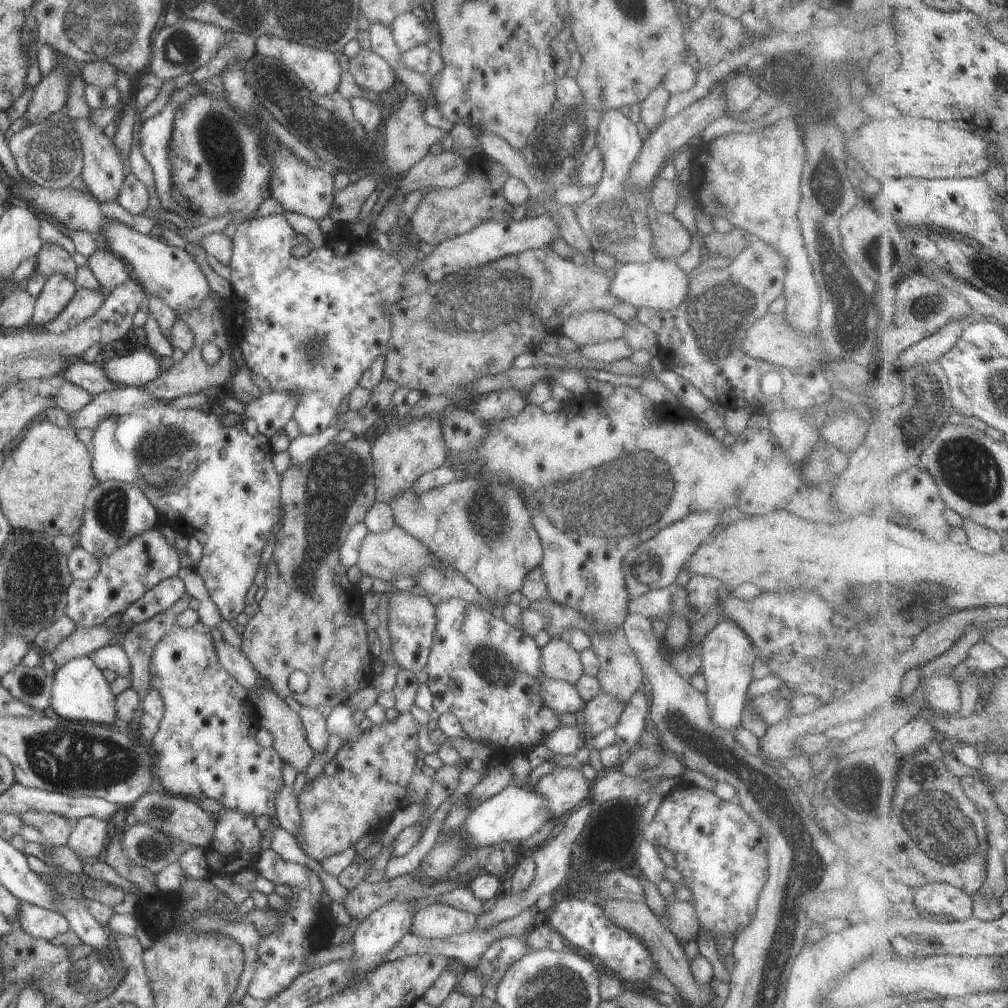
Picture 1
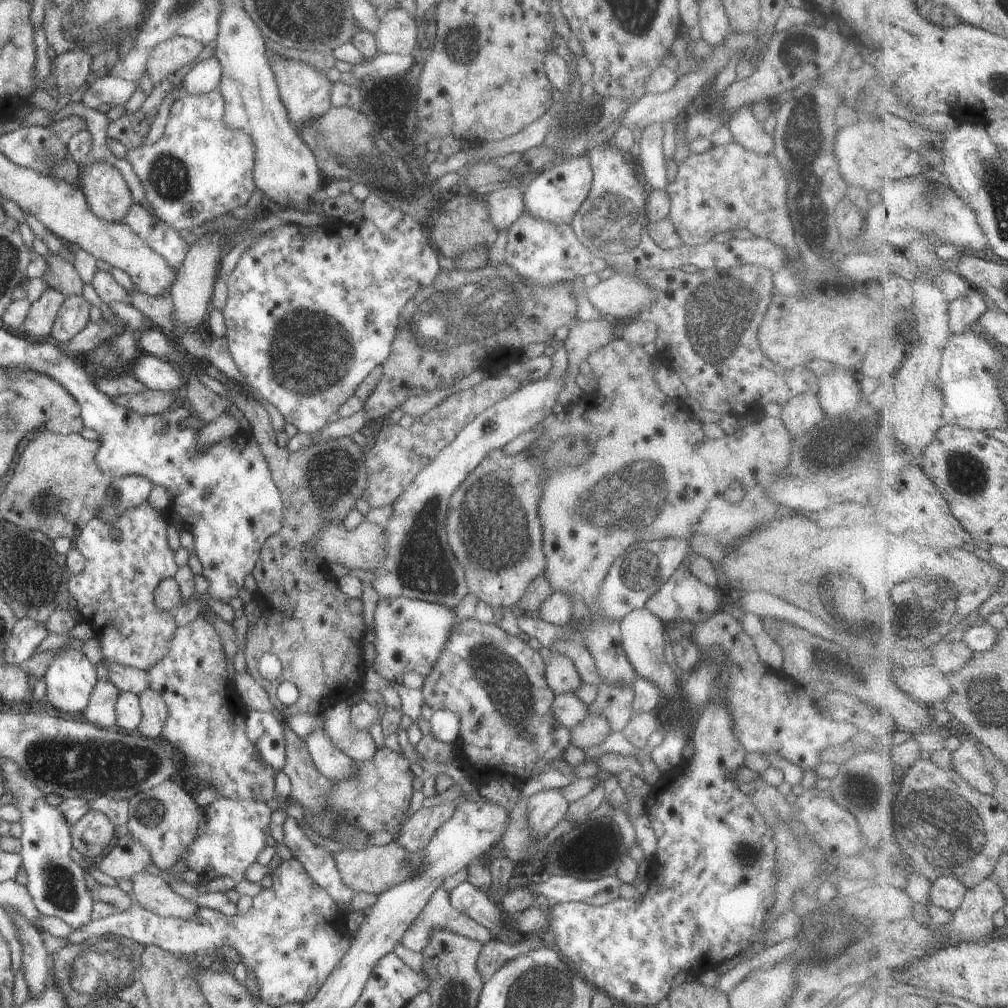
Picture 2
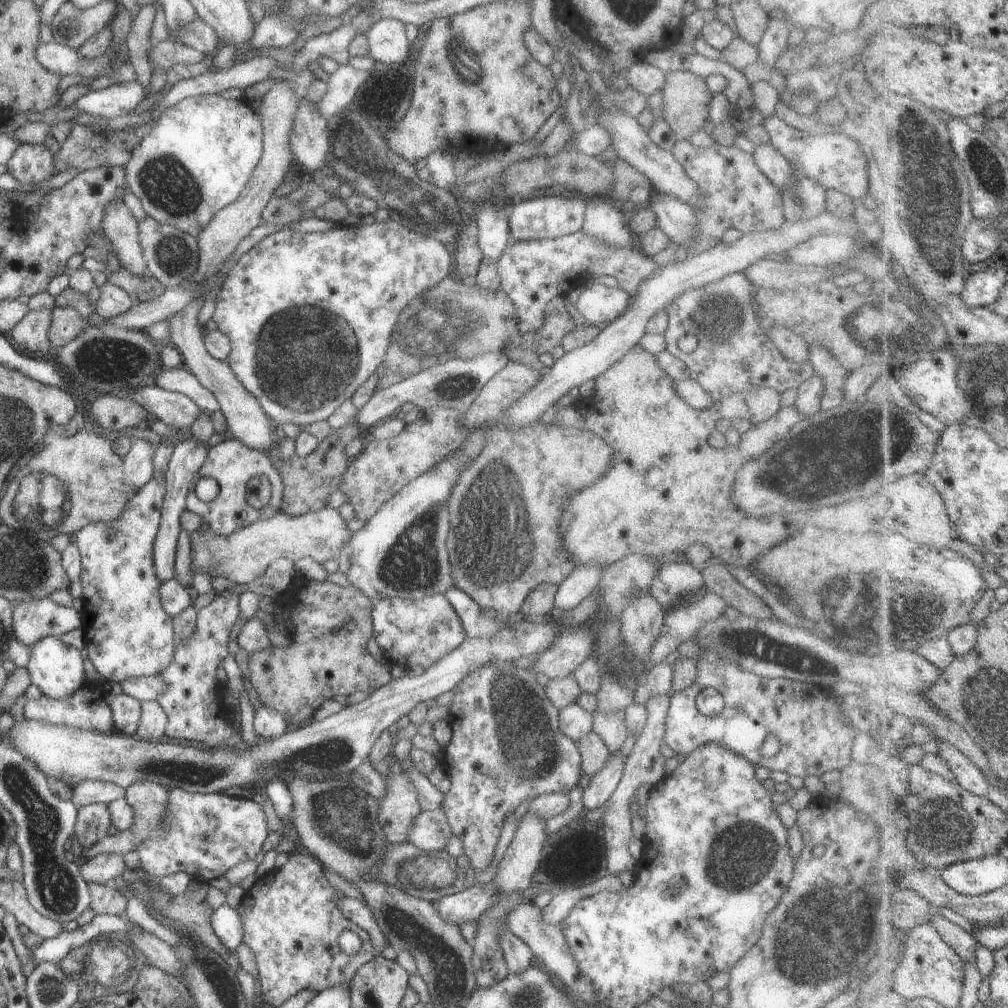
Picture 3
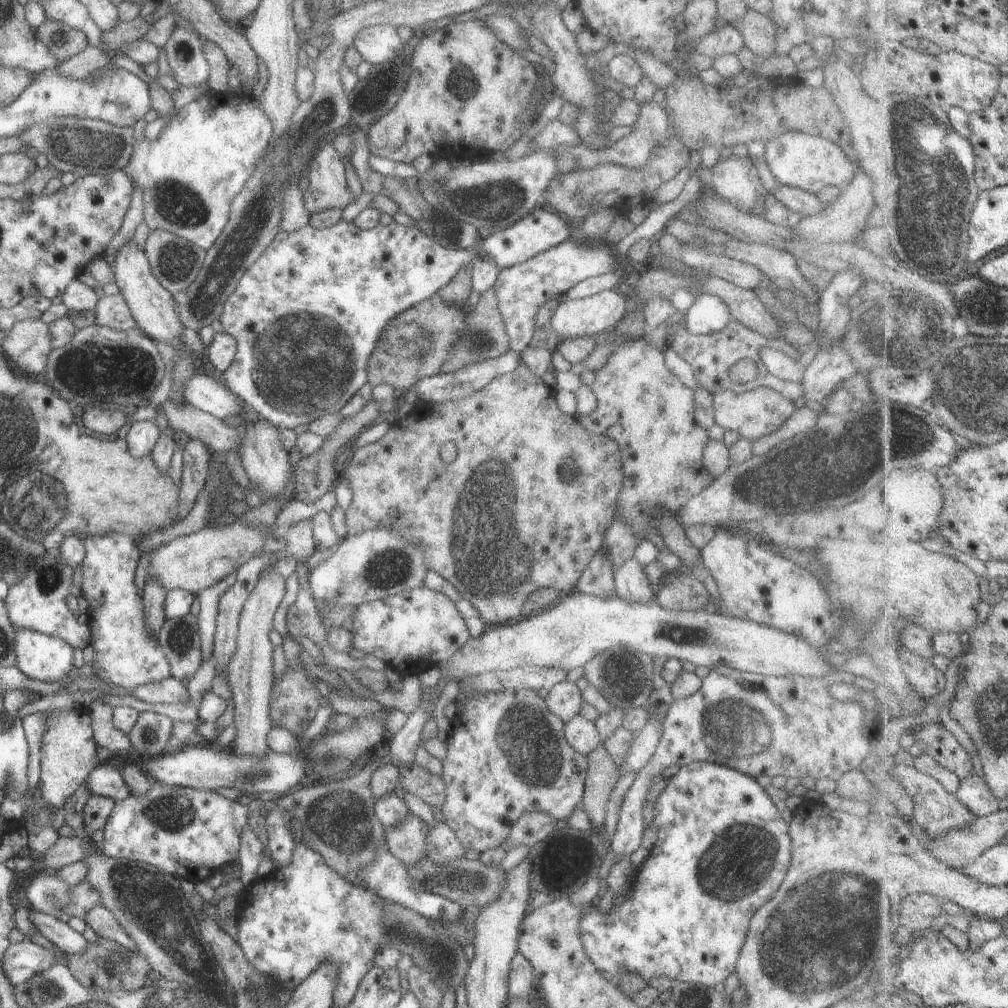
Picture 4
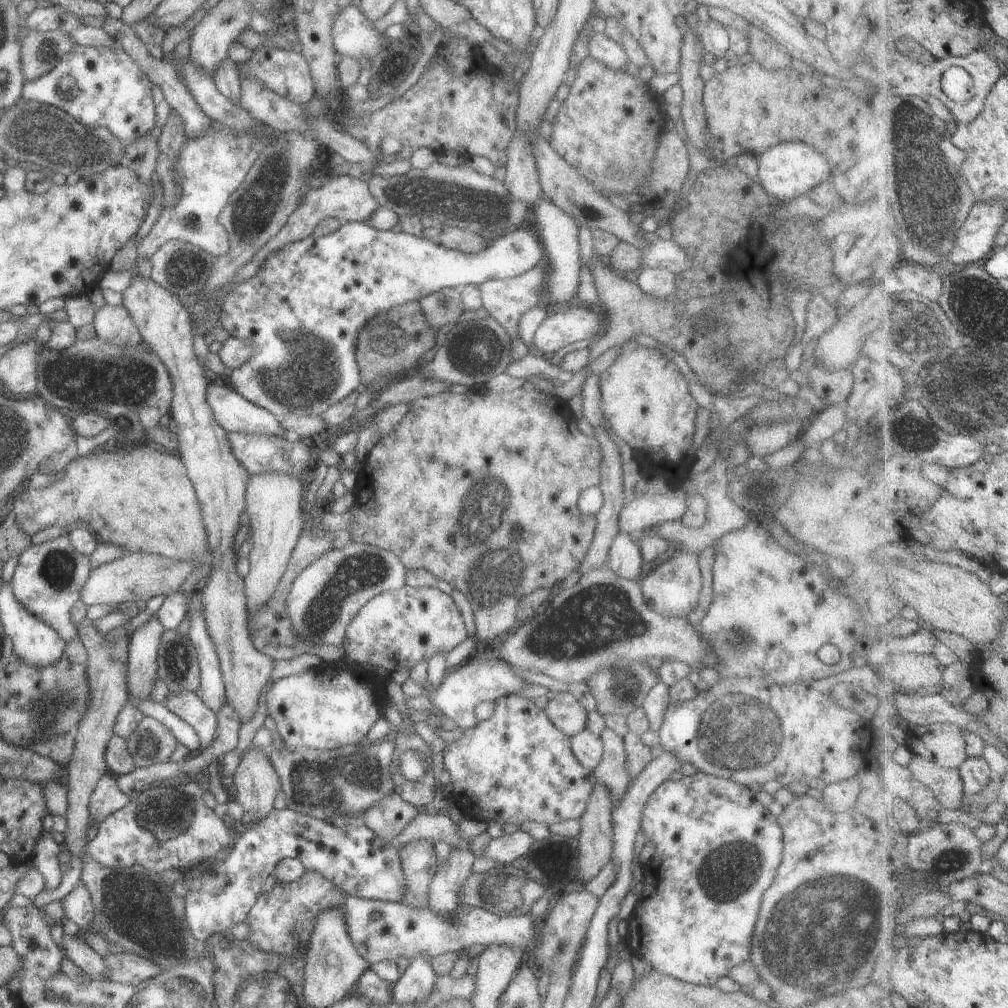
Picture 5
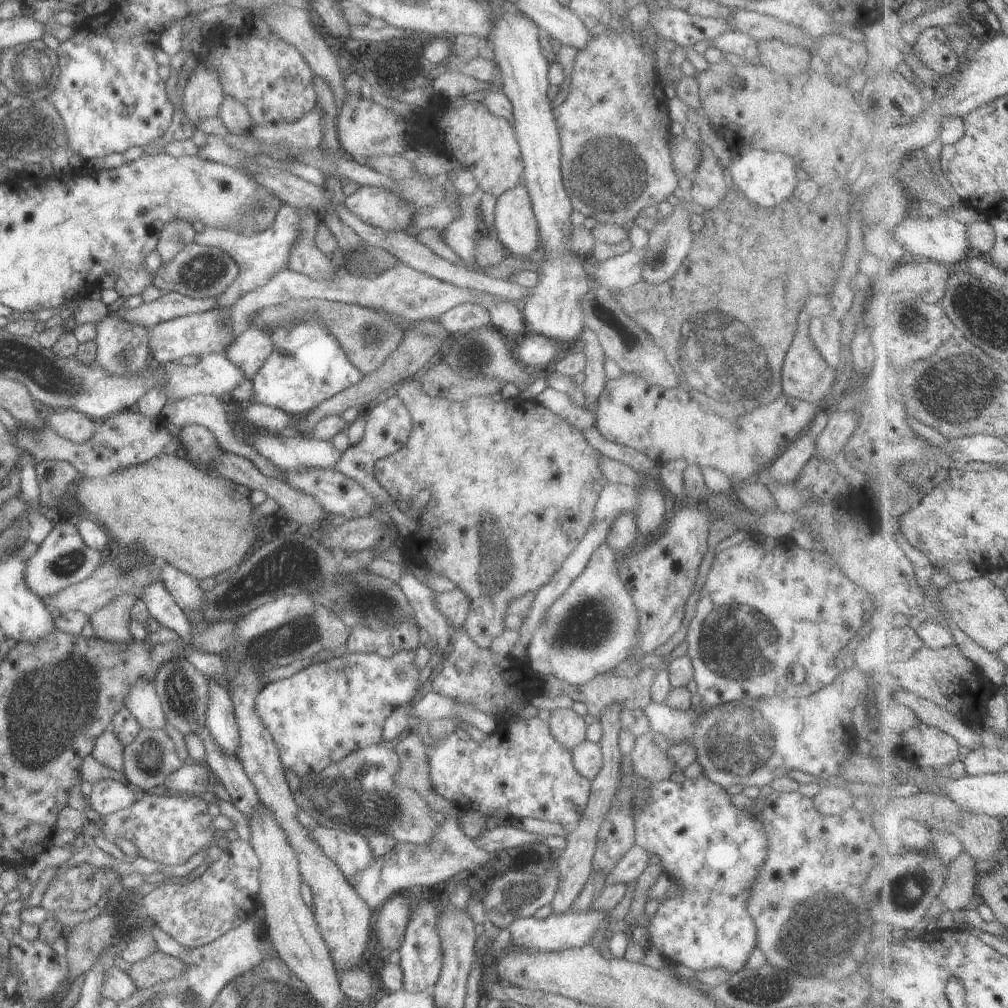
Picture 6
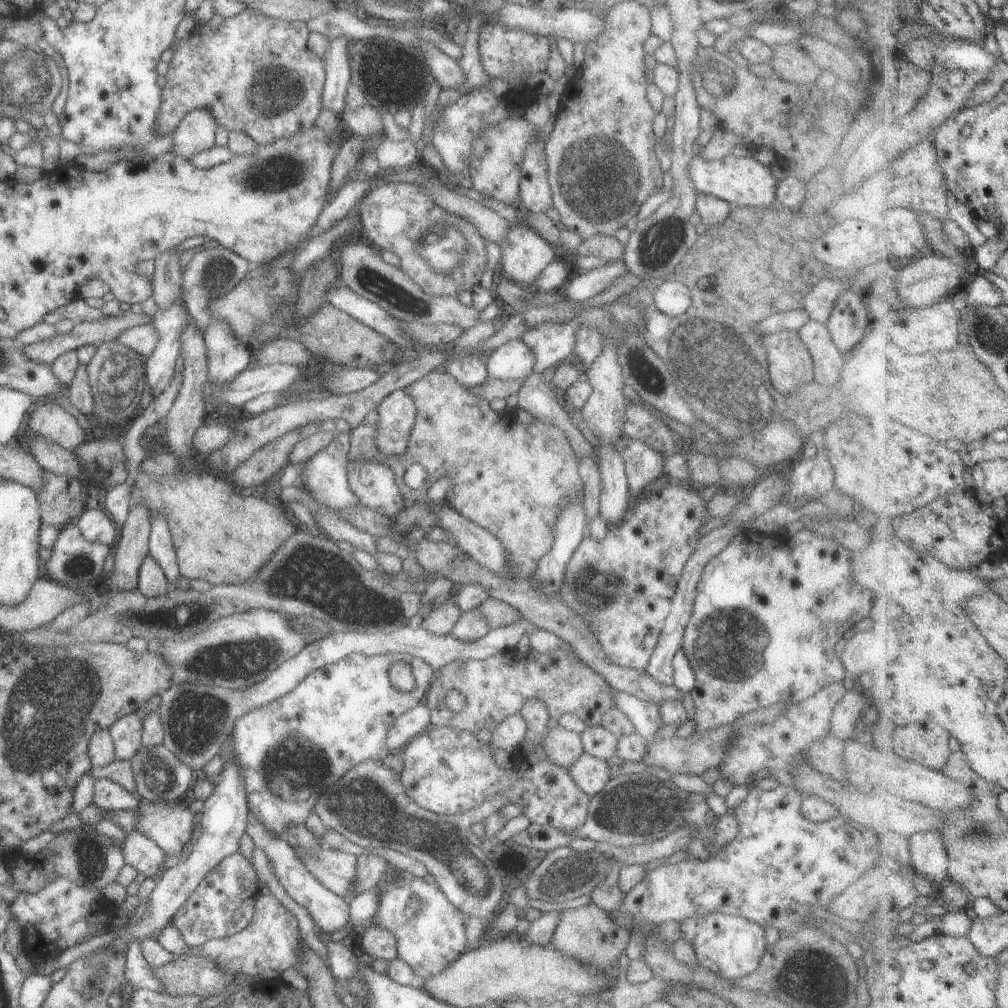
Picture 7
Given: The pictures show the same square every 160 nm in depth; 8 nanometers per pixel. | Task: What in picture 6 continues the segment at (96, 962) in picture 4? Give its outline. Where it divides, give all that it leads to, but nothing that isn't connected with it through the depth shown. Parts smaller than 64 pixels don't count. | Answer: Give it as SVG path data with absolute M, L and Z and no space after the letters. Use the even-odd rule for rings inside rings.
M155 950L141 960L132 962L123 971L130 976L137 989L144 989L159 981L178 977L185 967L175 957Z

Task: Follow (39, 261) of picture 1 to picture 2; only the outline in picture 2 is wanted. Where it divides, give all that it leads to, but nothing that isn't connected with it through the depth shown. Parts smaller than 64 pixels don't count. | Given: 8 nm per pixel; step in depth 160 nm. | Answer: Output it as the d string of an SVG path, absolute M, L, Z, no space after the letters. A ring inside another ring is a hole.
M48 252L43 258L46 271L39 279L43 279L47 287L58 290L64 297L81 295L84 284L66 256Z

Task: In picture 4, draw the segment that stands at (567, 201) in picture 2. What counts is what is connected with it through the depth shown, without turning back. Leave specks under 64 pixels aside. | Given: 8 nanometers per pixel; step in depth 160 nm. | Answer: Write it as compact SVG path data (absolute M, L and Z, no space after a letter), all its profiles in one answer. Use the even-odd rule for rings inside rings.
M543 206L531 209L524 217L515 221L511 226L503 230L489 234L489 236L479 239L474 248L454 250L444 248L437 244L432 234L421 232L416 226L405 226L399 223L377 224L370 229L360 229L355 227L352 222L339 221L333 226L324 229L314 229L308 224L291 232L277 231L271 242L267 243L265 250L261 252L259 258L247 267L247 270L236 282L231 294L226 296L222 311L219 313L218 320L221 324L222 332L230 334L235 339L236 351L231 364L223 371L225 386L231 394L238 396L245 405L258 412L261 417L280 429L291 429L298 424L310 423L316 418L329 413L337 413L340 408L355 394L356 390L363 386L367 381L366 362L372 353L380 332L387 321L390 321L396 314L403 312L407 307L422 301L424 298L435 294L442 286L445 286L461 268L469 268L469 264L477 257L489 257L500 269L530 259L534 254L544 251L559 244L565 239L569 239L576 234L571 230L571 226L561 220L563 216L548 212Z

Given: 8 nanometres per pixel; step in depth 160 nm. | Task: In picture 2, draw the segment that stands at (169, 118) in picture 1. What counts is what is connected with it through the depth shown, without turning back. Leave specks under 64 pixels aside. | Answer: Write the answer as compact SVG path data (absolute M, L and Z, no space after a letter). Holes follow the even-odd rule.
M211 55L196 65L190 65L188 73L176 87L180 95L200 95L213 91L219 84L221 69L218 60Z

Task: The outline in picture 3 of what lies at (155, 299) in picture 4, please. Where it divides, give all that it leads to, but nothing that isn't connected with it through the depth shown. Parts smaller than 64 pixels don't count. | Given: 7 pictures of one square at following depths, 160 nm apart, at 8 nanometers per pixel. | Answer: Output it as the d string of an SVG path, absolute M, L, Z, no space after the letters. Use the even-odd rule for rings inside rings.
M123 201L107 203L102 208L101 226L114 248L120 268L135 275L145 275L146 264L138 241L138 222Z

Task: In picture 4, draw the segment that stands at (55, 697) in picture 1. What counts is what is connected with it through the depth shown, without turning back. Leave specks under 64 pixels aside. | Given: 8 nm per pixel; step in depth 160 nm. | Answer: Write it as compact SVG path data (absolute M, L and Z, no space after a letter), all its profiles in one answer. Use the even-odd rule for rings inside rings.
M14 628L15 666L29 678L43 682L63 678L73 667L73 649L53 635Z

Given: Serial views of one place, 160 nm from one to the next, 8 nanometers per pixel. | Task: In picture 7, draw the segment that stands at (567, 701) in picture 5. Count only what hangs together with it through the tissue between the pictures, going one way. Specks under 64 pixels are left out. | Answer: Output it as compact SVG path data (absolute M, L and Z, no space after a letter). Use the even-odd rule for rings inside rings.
M565 725L553 726L543 738L543 752L549 762L569 768L582 754L580 736L570 731Z

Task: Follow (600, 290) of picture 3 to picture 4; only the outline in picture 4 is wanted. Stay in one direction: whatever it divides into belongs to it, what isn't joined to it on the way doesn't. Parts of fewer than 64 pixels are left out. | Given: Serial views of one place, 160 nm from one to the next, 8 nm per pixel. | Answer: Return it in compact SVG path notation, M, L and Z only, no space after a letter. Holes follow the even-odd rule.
M616 288L601 290L580 299L566 299L559 303L551 315L549 326L551 331L564 339L571 337L597 336L601 332L611 330L624 315L626 298Z

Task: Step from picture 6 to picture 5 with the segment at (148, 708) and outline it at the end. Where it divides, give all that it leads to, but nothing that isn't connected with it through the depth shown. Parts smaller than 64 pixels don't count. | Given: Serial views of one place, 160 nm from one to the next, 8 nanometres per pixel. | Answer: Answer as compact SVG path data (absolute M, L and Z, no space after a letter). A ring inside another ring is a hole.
M151 615L134 630L128 640L126 684L129 697L150 699L151 684L156 676L158 644L164 626Z

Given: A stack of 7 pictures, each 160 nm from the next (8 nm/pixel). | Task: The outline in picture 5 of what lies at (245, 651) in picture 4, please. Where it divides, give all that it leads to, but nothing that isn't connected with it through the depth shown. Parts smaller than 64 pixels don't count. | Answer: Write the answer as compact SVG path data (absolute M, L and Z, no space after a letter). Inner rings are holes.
M282 472L249 475L245 489L244 512L248 514L252 547L248 553L248 572L244 576L246 616L258 611L273 594L289 555L296 545L305 518L304 488L297 477ZM248 746L232 775L235 801L245 812L256 811L256 818L249 826L256 825L271 809L273 798L280 788L280 780L268 759L268 751Z

